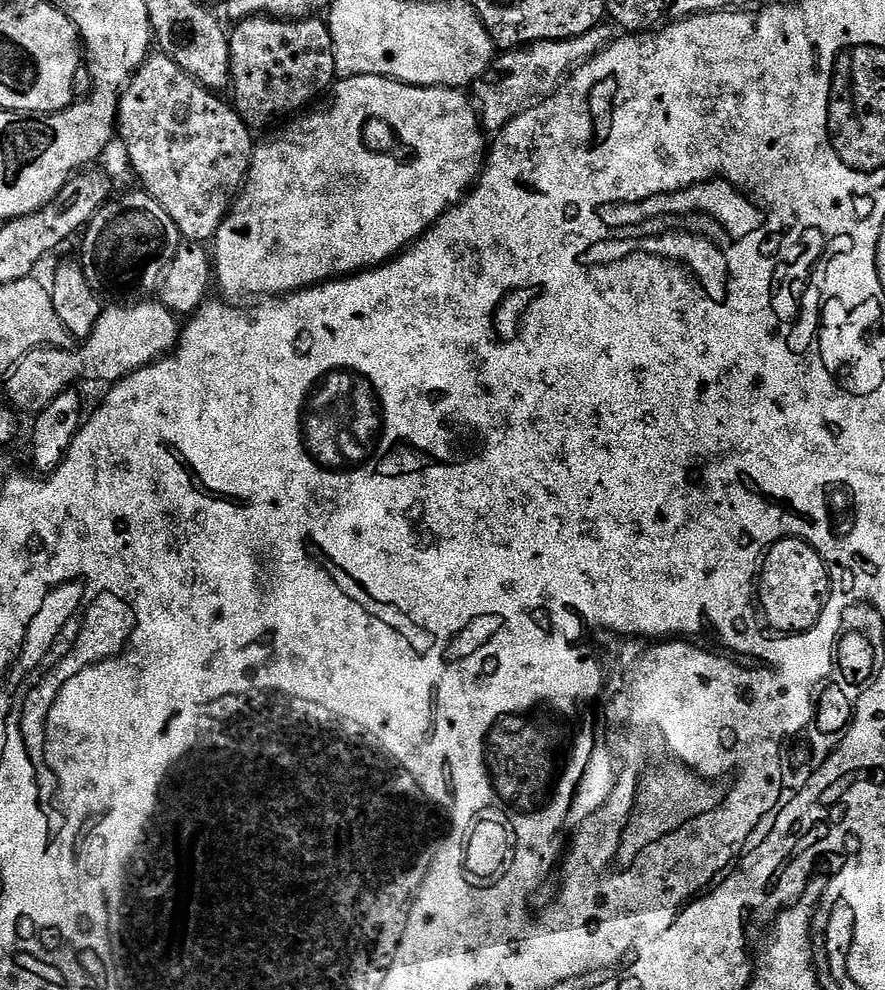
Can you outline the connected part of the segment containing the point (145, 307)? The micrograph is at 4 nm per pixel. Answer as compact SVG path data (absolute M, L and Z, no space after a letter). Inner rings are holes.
M132 302L129 308L108 308L101 311L96 329L92 331L90 344L100 348L96 352L96 376L100 380L115 382L123 376L128 376L131 372L137 372L145 364L155 361L161 354L175 349L176 341L179 340L182 331L181 325L176 325L177 317L171 312L165 304L153 302L153 304L140 304L144 302Z

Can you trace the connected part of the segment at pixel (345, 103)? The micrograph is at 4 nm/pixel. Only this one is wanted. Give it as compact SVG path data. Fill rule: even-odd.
M345 76L333 83L330 91L319 103L301 111L295 118L289 119L287 121L289 124L285 128L278 129L269 140L264 140L261 144L259 141L252 149L252 164L248 168L246 183L239 195L235 197L228 215L224 217L214 237L214 245L216 244L214 276L218 284L224 287L225 294L223 295L228 298L236 298L232 296L279 298L290 292L298 292L302 288L311 288L314 284L322 284L325 280L386 264L393 256L400 255L405 248L413 244L419 236L424 235L436 223L439 216L459 204L465 193L473 187L486 156L486 140L484 144L483 136L485 133L482 131L477 109L473 101L467 95L464 97L464 94L463 91L454 88L419 88L413 84L404 84L400 80L389 80L386 76ZM390 108L402 109L404 132L397 118L389 113ZM368 116L381 120L396 135L396 140L400 143L400 153L397 156L391 156L388 152L371 152L364 145L364 123L367 122Z

